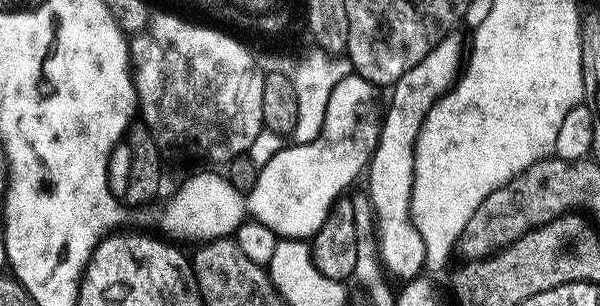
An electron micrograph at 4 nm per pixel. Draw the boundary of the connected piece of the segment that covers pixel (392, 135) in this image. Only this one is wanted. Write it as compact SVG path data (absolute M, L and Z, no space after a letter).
M456 35L444 37L391 90L392 102L382 117L380 142L366 170L368 193L372 196L370 208L375 216L379 256L385 270L402 279L412 279L425 268L425 241L411 223L412 176L416 171L413 157L416 139L424 122L424 116L436 106L436 102L452 88L462 69L460 41Z

